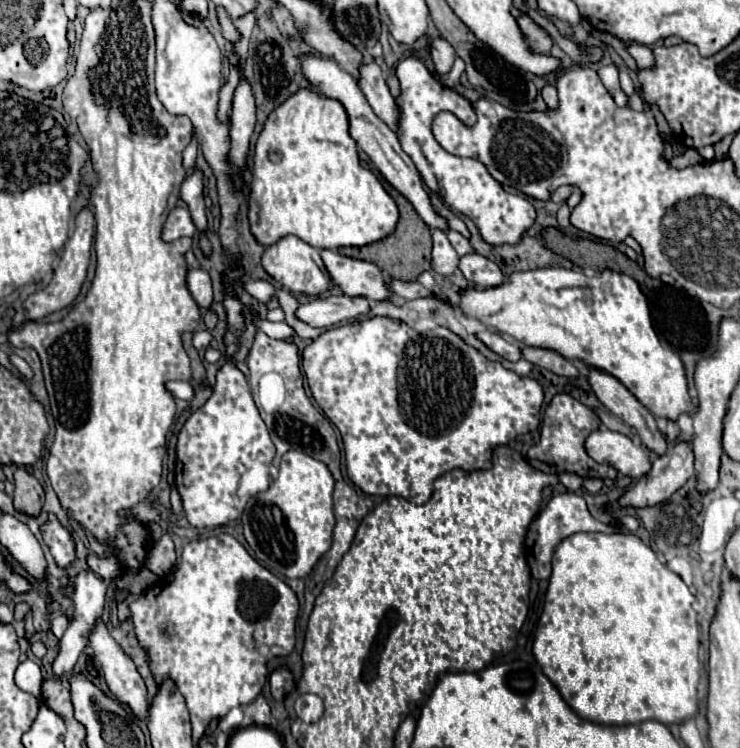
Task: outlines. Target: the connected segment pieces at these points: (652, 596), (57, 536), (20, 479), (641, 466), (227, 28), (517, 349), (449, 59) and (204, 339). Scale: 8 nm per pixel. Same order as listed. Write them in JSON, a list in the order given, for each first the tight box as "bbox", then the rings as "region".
[{"bbox":[533,532,699,726],"region":[[[615,532],[615,534],[573,534],[565,538],[553,554],[553,574],[549,578],[549,588],[545,596],[545,608],[539,619],[534,644],[533,654],[545,672],[545,676],[557,686],[563,700],[585,720],[609,726],[621,724],[639,724],[643,720],[657,720],[663,724],[679,724],[685,718],[691,718],[697,712],[697,684],[699,684],[699,626],[695,618],[695,610],[691,604],[695,596],[689,592],[687,584],[671,572],[665,564],[661,564],[655,552],[643,544],[637,536],[629,532]]]},{"bbox":[41,516,75,566],"region":[[[49,516],[49,520],[41,526],[45,542],[59,566],[67,566],[75,558],[75,548],[73,548],[73,538],[71,534],[59,524],[55,516]]]},{"bbox":[13,468,45,518],"region":[[[17,468],[15,470],[15,496],[13,496],[15,510],[37,518],[41,514],[43,504],[45,504],[45,492],[41,484],[25,468]]]},{"bbox":[585,428,651,480],"region":[[[599,428],[591,432],[585,448],[595,462],[611,464],[615,470],[633,480],[641,480],[651,470],[651,460],[647,452],[619,432]]]},{"bbox":[217,6,241,44],"region":[[[217,6],[217,20],[221,26],[221,34],[229,44],[237,44],[241,40],[241,32],[237,30],[237,26],[233,24],[231,16],[227,14],[227,10],[223,6]]]},{"bbox":[477,330,521,362],"region":[[[485,330],[485,332],[479,332],[477,338],[483,340],[495,354],[499,354],[505,360],[509,360],[509,362],[521,360],[521,346],[511,342],[511,340],[507,340],[507,338],[503,338],[503,336],[499,336],[497,332]]]},{"bbox":[431,38,455,74],"region":[[[431,38],[431,54],[433,54],[433,62],[435,62],[435,68],[439,74],[447,74],[453,68],[455,50],[447,40]]]},{"bbox":[193,330,211,352],"region":[[[197,330],[197,332],[193,332],[193,346],[201,352],[201,350],[205,350],[207,346],[209,346],[209,342],[211,342],[211,334],[207,332],[207,330]]]}]

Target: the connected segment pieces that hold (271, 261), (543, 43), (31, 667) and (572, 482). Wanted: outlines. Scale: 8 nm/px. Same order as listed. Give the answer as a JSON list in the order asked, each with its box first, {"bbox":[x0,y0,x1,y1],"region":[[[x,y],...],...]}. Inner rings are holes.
[{"bbox":[261,236,331,296],"region":[[[283,236],[279,242],[267,246],[261,260],[263,260],[265,272],[293,294],[317,296],[317,294],[323,294],[331,286],[331,278],[329,278],[323,262],[321,262],[319,250],[309,246],[307,242],[299,240],[297,236]]]},{"bbox":[511,8,553,52],"region":[[[513,8],[511,10],[513,16],[517,18],[519,22],[519,28],[523,30],[523,34],[527,36],[527,42],[529,46],[535,50],[535,52],[549,52],[553,48],[553,38],[549,36],[549,32],[545,28],[541,28],[539,24],[535,24],[527,14],[523,14],[521,10]]]},{"bbox":[15,660,43,698],"region":[[[23,660],[19,666],[17,666],[17,672],[15,672],[15,682],[21,690],[41,698],[41,682],[43,682],[43,676],[41,676],[41,668],[33,662],[33,660]]]},{"bbox":[559,472,583,492],"region":[[[563,472],[563,474],[559,476],[559,480],[561,480],[561,484],[563,484],[567,490],[571,490],[571,492],[577,492],[577,490],[583,486],[583,478],[577,476],[577,474],[571,474],[571,472]]]}]

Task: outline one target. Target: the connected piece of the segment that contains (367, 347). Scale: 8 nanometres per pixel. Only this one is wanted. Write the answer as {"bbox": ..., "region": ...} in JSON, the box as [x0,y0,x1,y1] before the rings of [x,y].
{"bbox":[303,316,543,504],"region":[[[383,316],[367,318],[367,320],[361,320],[361,322],[337,326],[337,328],[331,328],[331,330],[323,332],[319,338],[315,338],[303,350],[303,372],[305,372],[307,384],[311,388],[311,394],[313,394],[315,402],[323,408],[325,416],[341,432],[349,480],[357,488],[361,488],[365,494],[371,494],[371,496],[401,496],[401,498],[405,498],[405,500],[409,500],[413,504],[425,504],[431,498],[433,482],[441,474],[445,474],[445,472],[449,472],[453,468],[461,468],[461,470],[483,470],[483,468],[489,468],[489,464],[491,464],[489,462],[491,460],[491,448],[493,446],[507,444],[517,434],[537,430],[537,426],[539,426],[539,412],[541,412],[541,404],[543,404],[543,388],[539,386],[537,380],[527,378],[527,376],[521,378],[519,374],[503,368],[499,362],[487,360],[477,348],[469,346],[461,336],[453,334],[449,328],[437,326],[433,330],[421,334],[421,332],[409,328],[405,322],[383,318]]]}

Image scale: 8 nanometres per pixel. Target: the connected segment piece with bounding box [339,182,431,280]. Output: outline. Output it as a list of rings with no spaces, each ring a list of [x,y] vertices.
[[[385,182],[387,192],[391,194],[391,198],[395,200],[397,208],[399,208],[399,222],[395,232],[391,232],[387,238],[367,244],[367,246],[349,246],[349,248],[339,248],[341,254],[351,256],[351,258],[359,258],[359,260],[367,260],[377,264],[383,272],[387,272],[391,278],[397,280],[415,280],[423,270],[429,270],[429,262],[431,262],[431,232],[429,226],[419,218],[419,214],[415,212],[415,208],[407,202],[407,198],[403,198],[393,186],[389,186]]]

